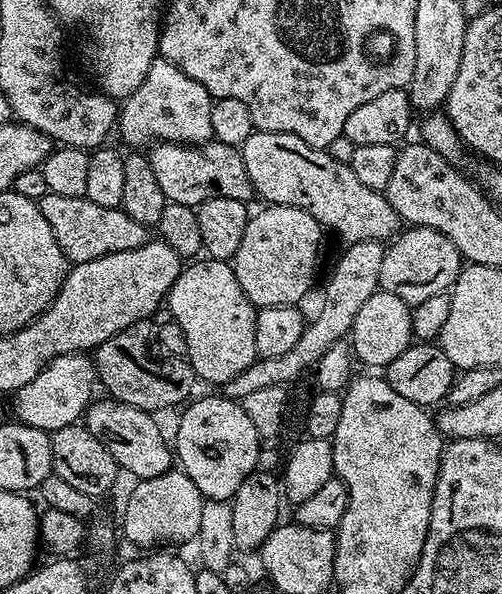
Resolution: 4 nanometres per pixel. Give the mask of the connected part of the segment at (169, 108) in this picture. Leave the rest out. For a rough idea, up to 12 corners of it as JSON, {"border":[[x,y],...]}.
{"border":[[157,56],[118,109],[128,147],[213,140],[213,98]]}

